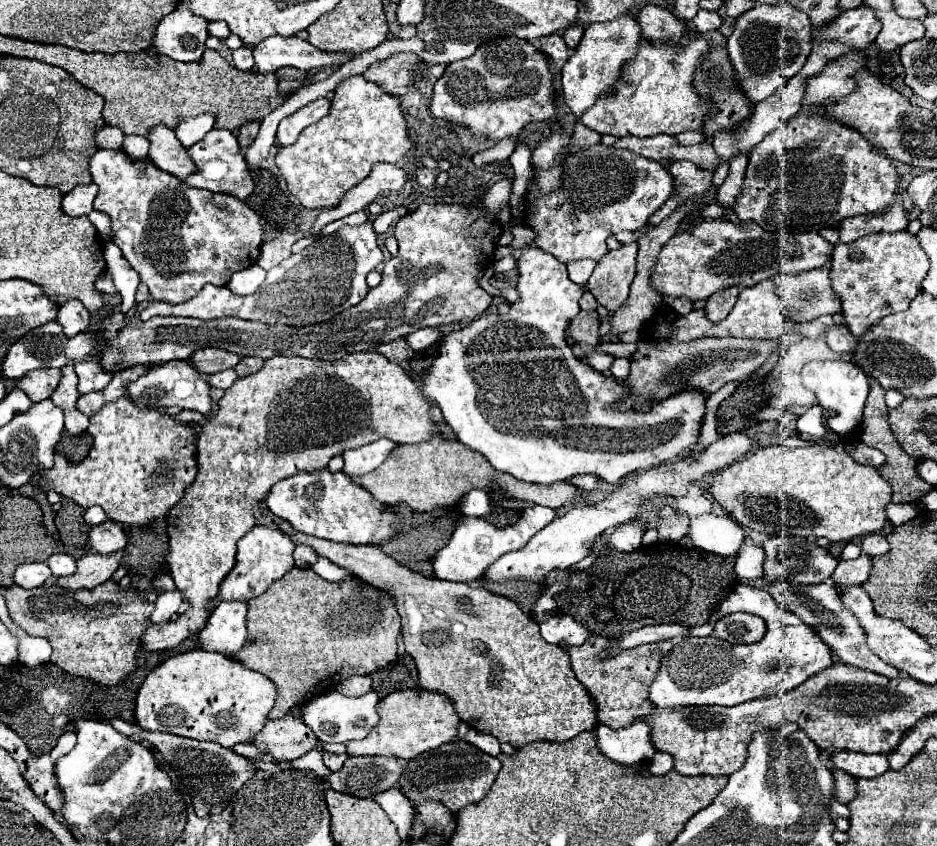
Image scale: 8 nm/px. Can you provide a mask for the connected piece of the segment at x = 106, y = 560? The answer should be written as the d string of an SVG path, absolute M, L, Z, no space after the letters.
M89 553L77 561L77 571L69 577L59 577L57 585L63 589L93 589L95 585L101 585L111 579L111 575L119 567L117 555L99 555Z

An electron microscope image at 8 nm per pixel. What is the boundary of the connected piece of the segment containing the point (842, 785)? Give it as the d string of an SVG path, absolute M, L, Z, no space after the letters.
M829 765L829 769L831 769L833 777L835 777L837 801L839 801L839 803L845 803L845 805L851 803L851 799L855 799L855 795L857 795L857 779L851 777L849 773L843 773L841 769L831 767L831 765Z

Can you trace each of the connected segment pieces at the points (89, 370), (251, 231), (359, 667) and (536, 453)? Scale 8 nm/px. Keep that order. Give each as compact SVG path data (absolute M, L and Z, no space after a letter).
M91 315L93 319L93 327L87 329L85 333L79 333L75 337L65 337L61 331L61 325L51 321L45 323L41 327L37 327L35 331L29 331L27 335L23 335L23 339L17 339L17 343L13 343L5 355L3 361L3 377L5 379L19 379L23 375L27 375L33 369L43 369L43 367L63 367L63 363L67 365L67 361L75 363L75 371L77 371L79 395L91 393L91 391L101 391L109 383L111 373L105 373L101 369L101 365L97 363L97 341L91 335L91 331L99 329L97 323L103 319L99 315Z
M111 149L97 151L91 157L89 171L93 183L99 187L93 209L103 211L111 217L113 241L119 245L131 267L141 275L141 281L149 287L149 295L155 301L187 301L197 295L203 285L227 285L235 271L257 263L263 245L261 217L245 201L235 199L235 195L187 187L175 175L159 171L149 159L133 161L121 151Z
M293 567L283 579L275 581L263 595L247 601L247 631L249 631L249 637L247 637L247 643L243 645L243 651L239 651L239 655L227 655L239 663L243 663L245 667L253 669L253 671L259 671L263 673L267 679L271 679L277 687L277 699L275 699L275 705L273 705L273 711L269 713L269 719L279 719L283 715L287 715L291 711L291 707L297 707L297 705L305 705L307 701L319 697L321 693L325 691L331 691L333 687L337 687L343 679L351 677L351 675L369 675L373 673L375 669L379 667L385 667L389 665L395 657L397 657L397 637L401 635L401 617L397 613L397 607L395 607L395 599L393 595L387 591L387 589L377 589L373 585L361 585L359 579L351 577L351 579L343 579L343 581L325 581L321 579L313 569L299 569L299 567Z
M527 245L521 249L517 269L519 281L515 289L519 301L511 303L511 311L507 315L481 315L467 327L443 337L439 355L421 379L421 395L443 411L443 417L457 439L467 449L485 455L495 469L529 483L555 483L581 473L591 473L617 485L633 471L657 467L691 451L699 439L699 421L707 411L705 397L699 391L673 395L655 405L649 413L615 411L611 405L625 395L625 387L612 376L582 363L567 345L565 333L579 311L579 299L583 295L583 289L577 284L587 283L595 269L595 261L583 259L565 267L553 255Z

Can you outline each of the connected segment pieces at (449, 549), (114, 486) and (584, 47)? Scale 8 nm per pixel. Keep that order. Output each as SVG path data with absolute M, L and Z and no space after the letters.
M541 505L527 507L523 511L523 517L515 525L509 525L505 529L497 529L491 523L487 523L485 519L463 517L459 521L451 541L435 555L435 559L433 559L433 575L437 579L447 579L447 581L461 581L461 583L475 581L475 579L483 577L483 571L487 571L487 567L491 563L495 563L501 555L525 547L529 543L529 539L535 533L539 533L543 527L547 527L547 523L551 523L555 517L557 517L555 509L541 507Z
M123 397L103 405L99 413L89 417L87 431L93 437L93 447L81 463L75 465L69 463L63 455L55 455L55 465L45 471L43 477L35 477L33 483L47 487L47 491L57 491L63 497L73 499L81 507L99 505L113 521L125 525L147 525L151 519L167 515L197 475L197 449L191 427L175 423L169 415L157 409L137 409L127 397Z
M623 13L607 23L593 23L585 29L579 47L575 49L575 53L569 57L569 61L561 71L563 97L575 117L583 115L585 109L589 109L603 91L611 89L621 67L631 59L631 55L635 55L639 39L641 39L641 27L629 13Z

